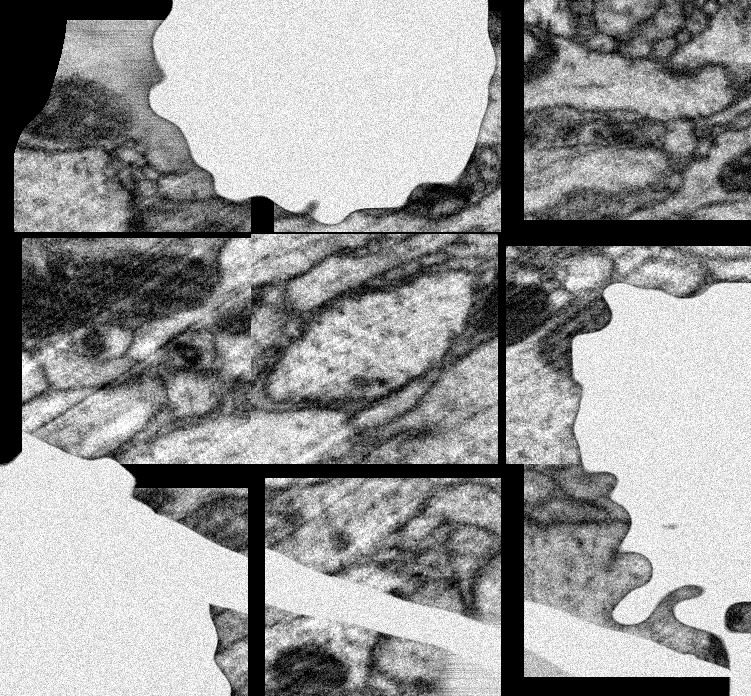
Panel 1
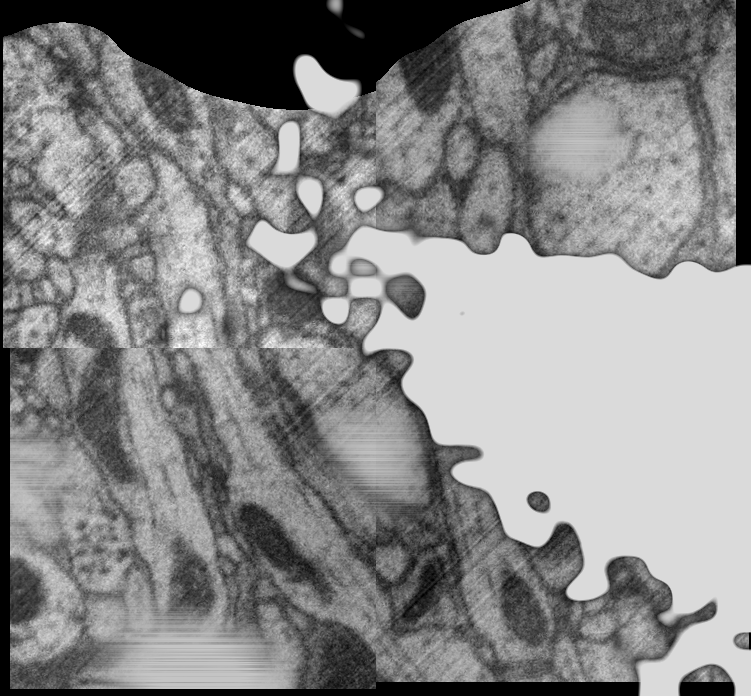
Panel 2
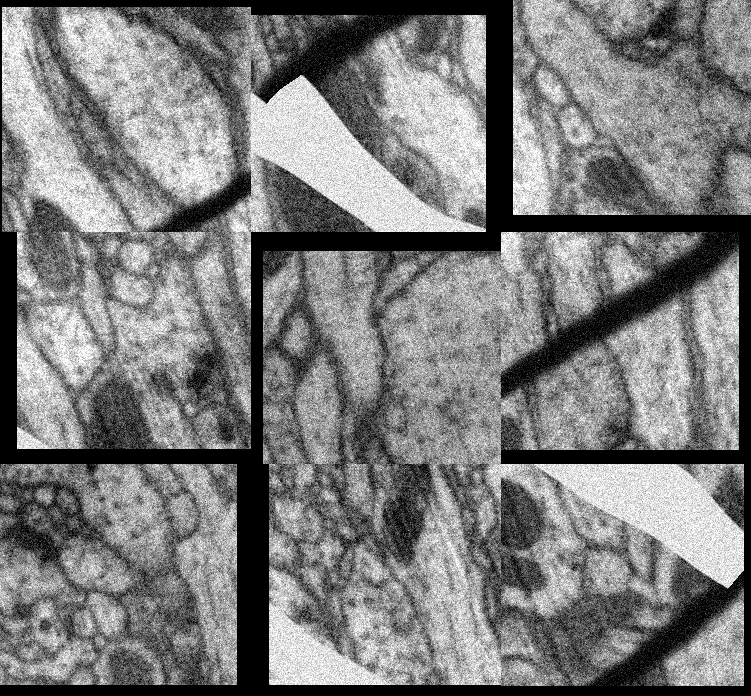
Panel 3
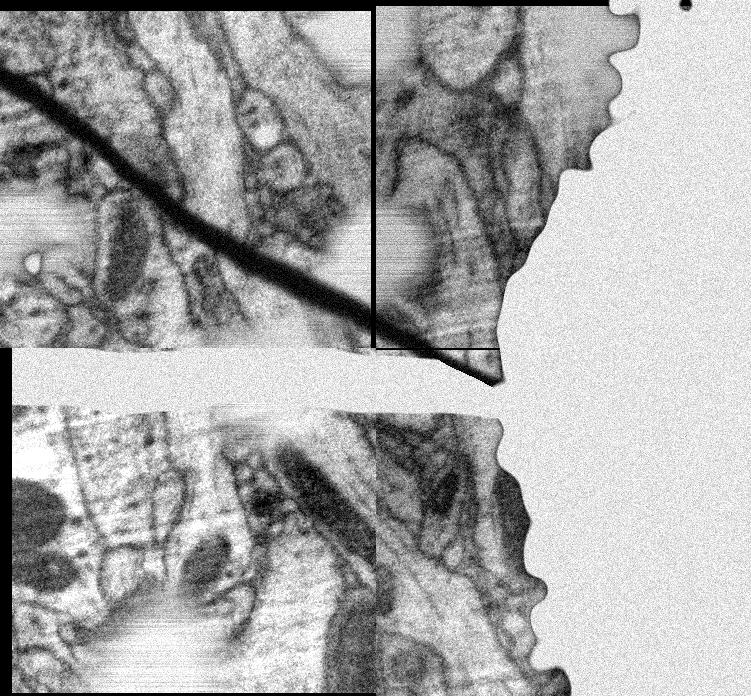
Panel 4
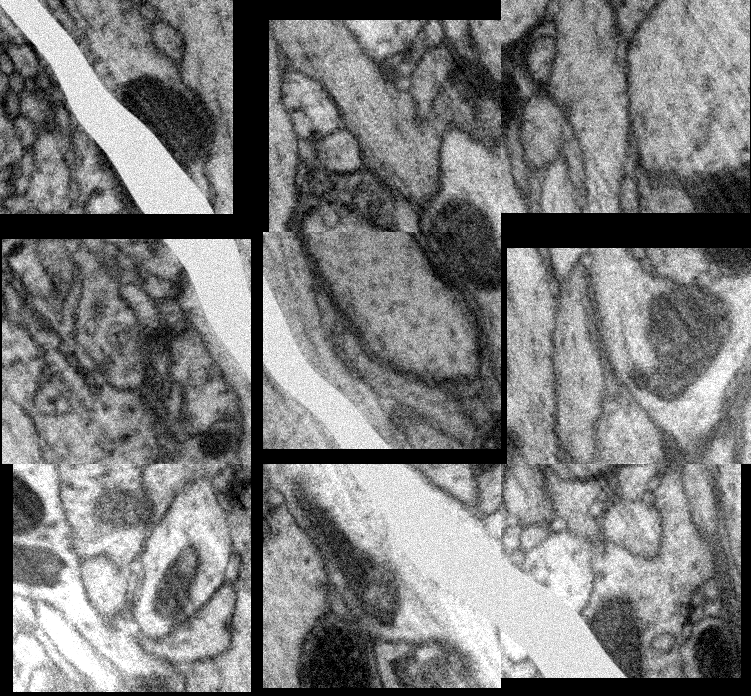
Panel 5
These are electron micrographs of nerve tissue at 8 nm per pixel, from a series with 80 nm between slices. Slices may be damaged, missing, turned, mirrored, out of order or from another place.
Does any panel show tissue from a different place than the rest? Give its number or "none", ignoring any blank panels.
none

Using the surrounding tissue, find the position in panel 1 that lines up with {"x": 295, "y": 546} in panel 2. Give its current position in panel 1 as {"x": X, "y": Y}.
{"x": 263, "y": 241}

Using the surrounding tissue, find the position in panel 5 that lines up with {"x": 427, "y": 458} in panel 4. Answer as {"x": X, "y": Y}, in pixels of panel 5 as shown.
{"x": 469, "y": 420}

